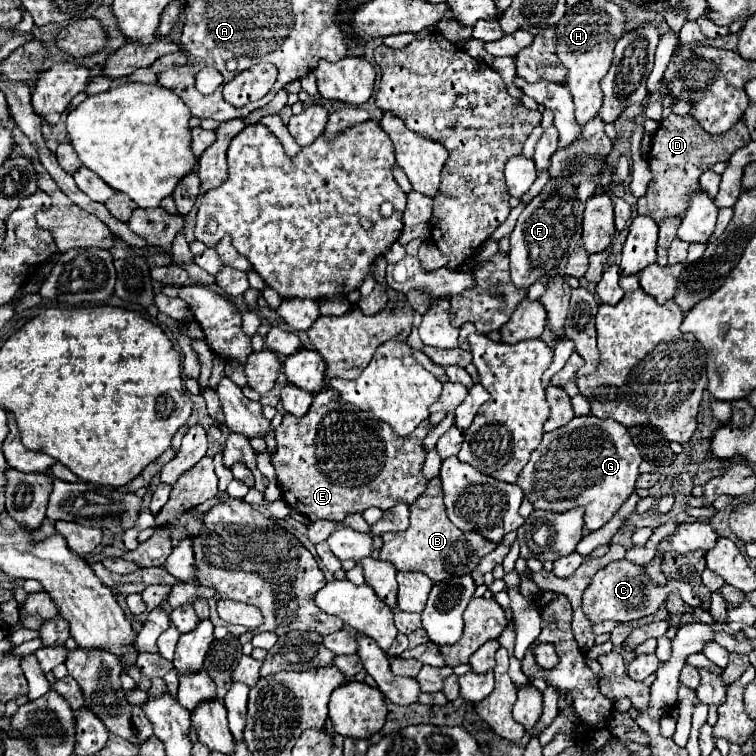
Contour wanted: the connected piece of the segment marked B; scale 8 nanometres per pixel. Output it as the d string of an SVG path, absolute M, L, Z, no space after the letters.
M434 476L428 482L424 496L410 506L410 528L406 532L386 532L382 534L382 550L380 560L392 562L402 572L422 572L430 576L434 584L448 580L452 576L472 574L478 562L490 554L498 544L492 544L488 538L478 532L462 532L458 530L446 516L446 508L442 502L440 478Z

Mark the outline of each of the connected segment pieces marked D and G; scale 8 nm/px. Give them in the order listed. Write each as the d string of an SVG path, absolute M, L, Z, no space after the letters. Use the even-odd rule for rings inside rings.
M670 114L668 118L664 118L660 122L660 128L656 130L656 134L652 136L652 148L650 148L650 154L648 154L648 164L650 164L650 170L652 170L652 182L648 184L648 190L642 198L638 198L638 214L646 214L650 218L654 218L656 222L668 218L668 216L682 216L688 208L688 200L692 198L692 194L696 194L700 190L700 176L702 172L710 170L716 162L724 162L724 160L730 160L730 156L744 148L746 144L750 142L750 134L748 134L748 128L744 122L736 122L728 132L720 134L720 136L712 136L708 132L704 132L704 128L700 126L700 122L694 118L694 116L678 116L678 114Z
M578 416L556 432L546 432L542 444L518 476L518 486L534 508L566 512L574 506L586 508L586 528L602 528L634 492L642 454L628 430L614 420Z

